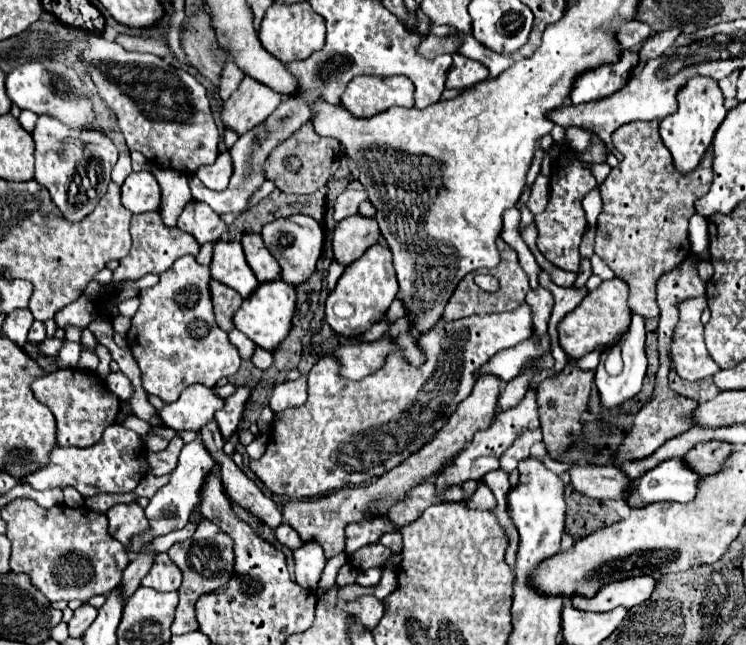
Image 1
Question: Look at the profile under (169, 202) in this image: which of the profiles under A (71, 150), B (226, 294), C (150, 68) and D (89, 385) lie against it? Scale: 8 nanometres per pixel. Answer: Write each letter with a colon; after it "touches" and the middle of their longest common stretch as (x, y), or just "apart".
A: apart
B: apart
C: touches (173, 169)
D: apart

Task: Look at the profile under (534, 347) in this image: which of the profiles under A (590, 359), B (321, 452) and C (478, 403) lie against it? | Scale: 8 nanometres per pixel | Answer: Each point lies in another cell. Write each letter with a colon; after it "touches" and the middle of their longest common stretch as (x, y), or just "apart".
A: apart
B: touches (502, 349)
C: touches (494, 376)

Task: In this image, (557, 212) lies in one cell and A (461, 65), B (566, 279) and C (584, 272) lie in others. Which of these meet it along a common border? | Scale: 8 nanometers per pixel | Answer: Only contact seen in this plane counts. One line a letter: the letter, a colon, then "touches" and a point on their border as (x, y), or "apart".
A: apart
B: touches (558, 265)
C: touches (579, 266)

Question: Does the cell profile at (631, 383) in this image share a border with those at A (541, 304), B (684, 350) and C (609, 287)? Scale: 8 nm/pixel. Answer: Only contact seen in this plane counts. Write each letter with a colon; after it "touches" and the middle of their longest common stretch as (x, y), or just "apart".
A: apart
B: apart
C: touches (626, 329)

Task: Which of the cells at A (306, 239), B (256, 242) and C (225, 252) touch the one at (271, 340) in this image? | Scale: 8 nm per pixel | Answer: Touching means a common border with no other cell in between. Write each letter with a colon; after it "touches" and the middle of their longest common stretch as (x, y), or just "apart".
A: touches (286, 283)
B: touches (269, 281)
C: touches (253, 291)

